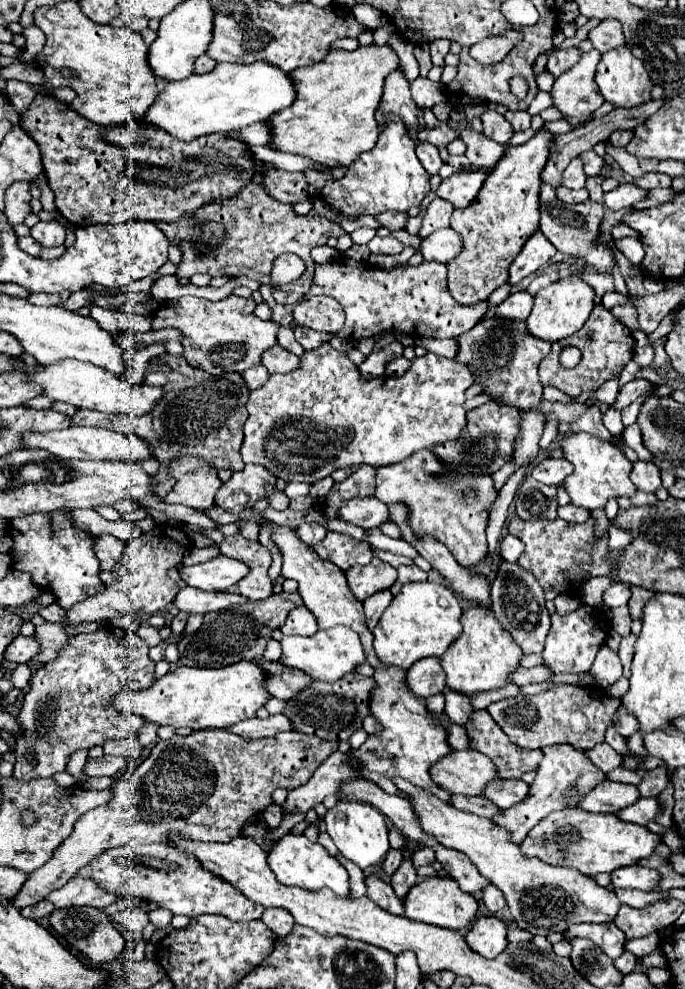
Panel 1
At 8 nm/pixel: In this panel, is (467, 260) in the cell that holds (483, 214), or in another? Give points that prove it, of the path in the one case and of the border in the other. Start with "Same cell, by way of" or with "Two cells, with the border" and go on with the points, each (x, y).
Same cell, by way of (474, 224), (476, 232)

